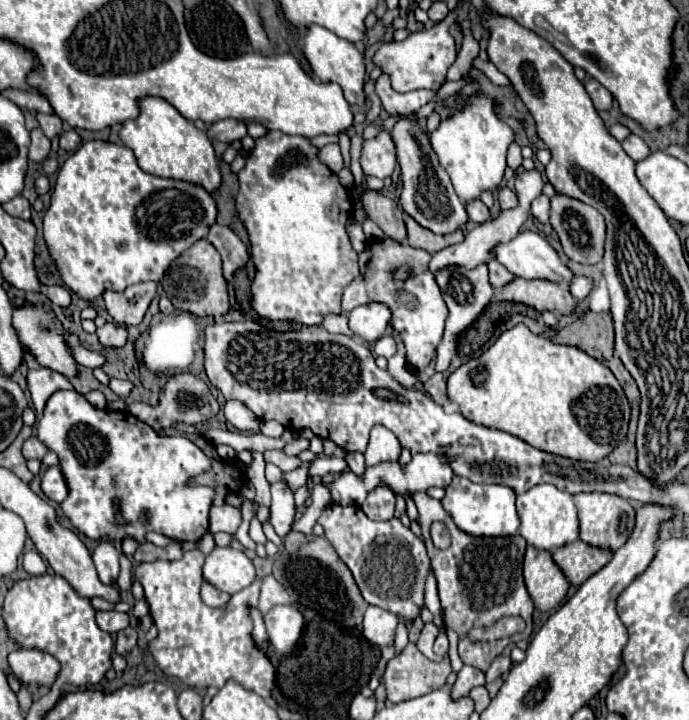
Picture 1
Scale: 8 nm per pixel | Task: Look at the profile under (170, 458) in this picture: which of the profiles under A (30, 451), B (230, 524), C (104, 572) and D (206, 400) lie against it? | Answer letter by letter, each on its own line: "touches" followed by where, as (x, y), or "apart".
A: touches (43, 442)
B: touches (208, 517)
C: touches (110, 540)
D: touches (149, 426)

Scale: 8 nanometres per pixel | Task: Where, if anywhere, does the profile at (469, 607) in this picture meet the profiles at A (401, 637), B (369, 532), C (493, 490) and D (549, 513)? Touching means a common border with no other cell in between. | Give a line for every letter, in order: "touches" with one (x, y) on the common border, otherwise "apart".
A: apart
B: touches (428, 555)
C: touches (466, 531)
D: touches (523, 537)

